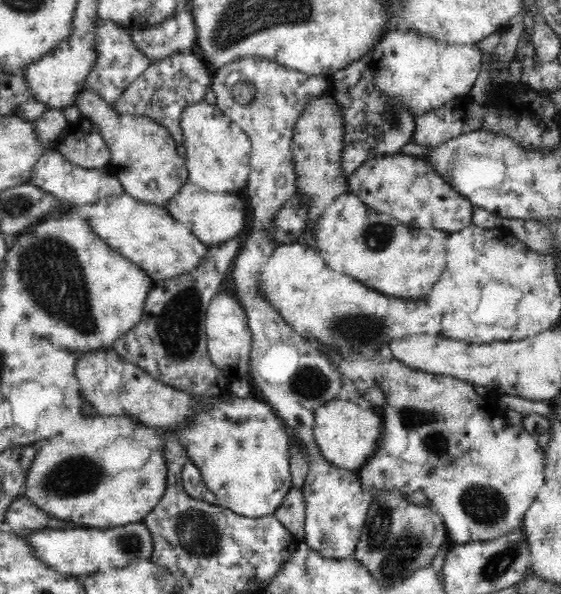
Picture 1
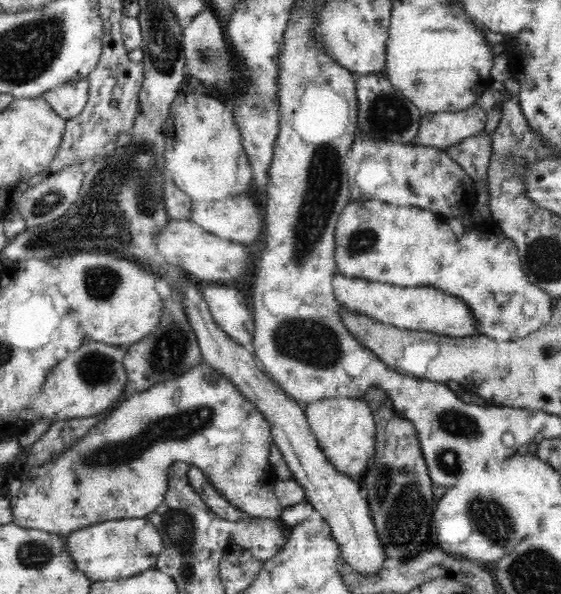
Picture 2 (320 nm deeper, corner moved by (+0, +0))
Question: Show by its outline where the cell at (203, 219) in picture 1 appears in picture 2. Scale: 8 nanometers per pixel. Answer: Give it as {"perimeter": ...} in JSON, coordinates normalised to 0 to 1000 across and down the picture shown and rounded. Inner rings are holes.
{"perimeter":[[[442,330],[408,332],[396,338],[344,338],[339,372],[373,392],[406,404],[449,412],[471,386],[465,354]]]}

